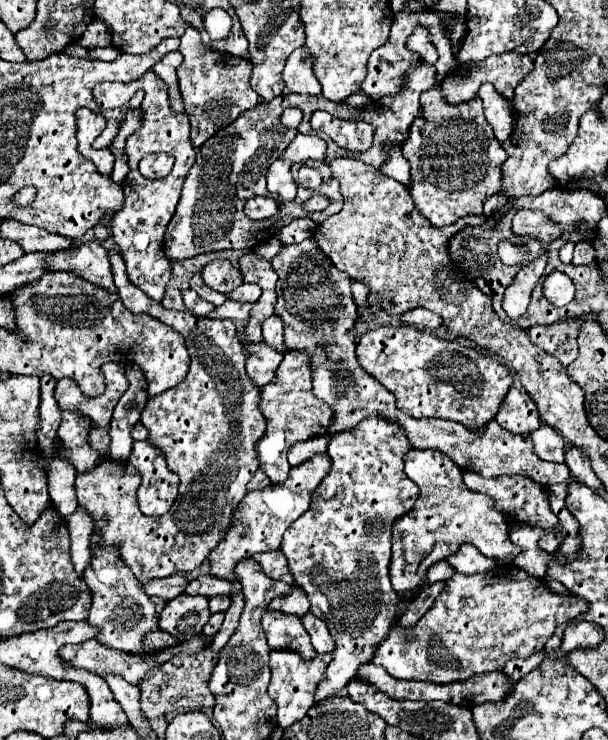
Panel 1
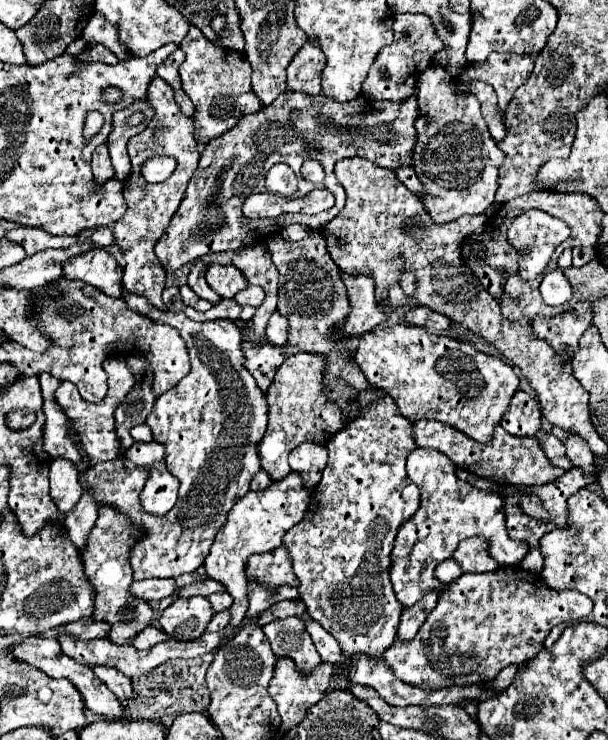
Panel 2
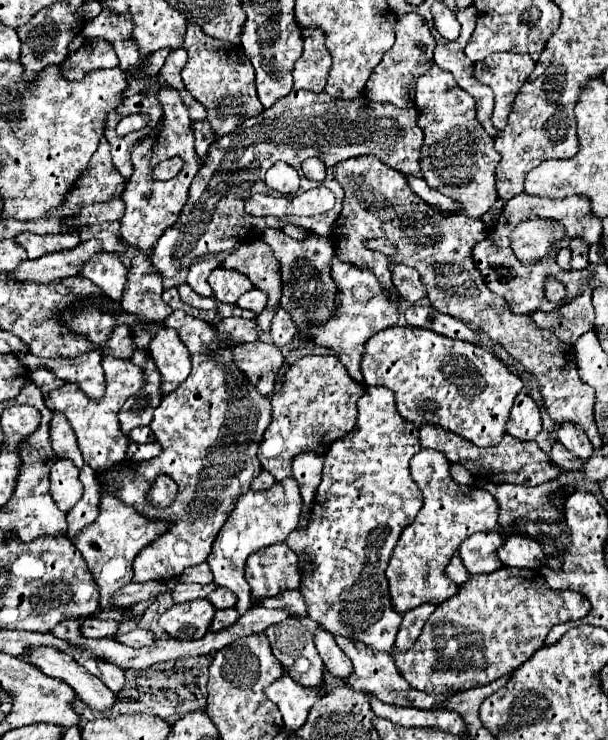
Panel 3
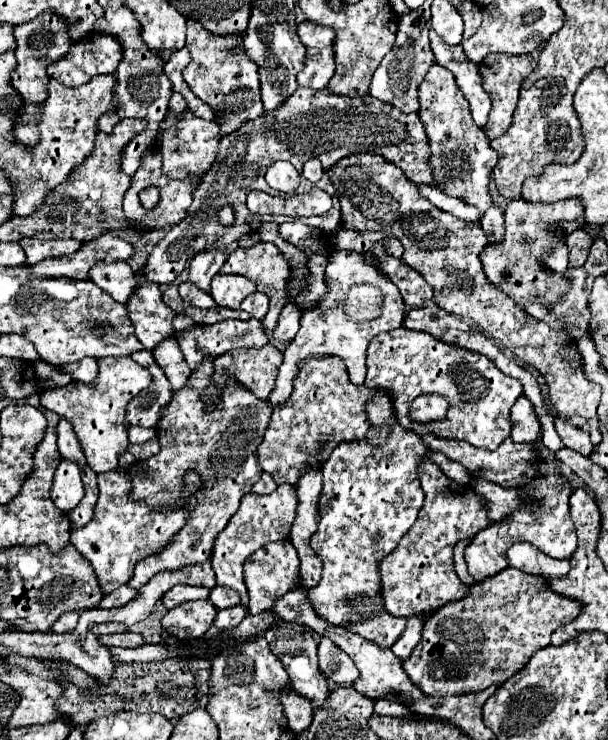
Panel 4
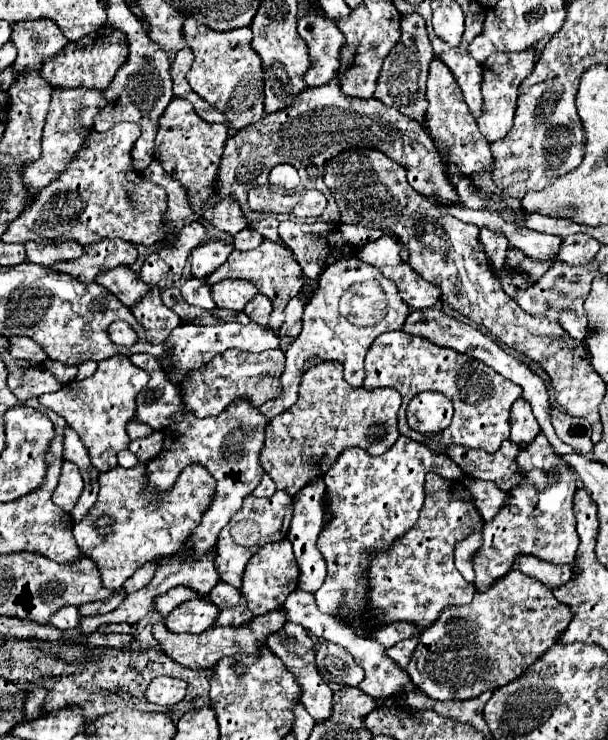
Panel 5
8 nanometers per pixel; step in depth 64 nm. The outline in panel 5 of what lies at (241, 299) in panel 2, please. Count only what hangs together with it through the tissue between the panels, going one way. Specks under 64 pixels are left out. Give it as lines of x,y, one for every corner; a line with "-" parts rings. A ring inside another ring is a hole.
256,294
244,308
244,312
250,316
252,322
260,324
260,326
268,326
268,316
272,312
272,304
266,296
262,294

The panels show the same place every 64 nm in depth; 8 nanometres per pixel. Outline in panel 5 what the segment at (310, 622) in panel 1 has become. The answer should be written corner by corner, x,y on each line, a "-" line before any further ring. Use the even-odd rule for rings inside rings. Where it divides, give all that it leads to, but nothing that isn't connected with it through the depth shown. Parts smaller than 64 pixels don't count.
322,642
316,654
316,666
326,682
356,686
364,680
364,670
354,662
354,658
340,646
332,642

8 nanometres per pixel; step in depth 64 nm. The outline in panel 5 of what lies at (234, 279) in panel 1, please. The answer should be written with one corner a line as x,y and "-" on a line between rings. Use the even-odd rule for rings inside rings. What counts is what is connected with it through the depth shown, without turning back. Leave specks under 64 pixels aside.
220,280
212,284
212,298
218,308
240,312
244,304
258,294
256,286
248,280

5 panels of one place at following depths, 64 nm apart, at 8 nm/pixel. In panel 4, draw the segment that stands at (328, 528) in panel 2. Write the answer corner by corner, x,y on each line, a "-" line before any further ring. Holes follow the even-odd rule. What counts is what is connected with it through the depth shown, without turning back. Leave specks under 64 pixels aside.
386,390
374,392
372,400
366,404
366,412
368,412
368,422
374,430
388,428
388,440
382,446
372,444
372,440
340,442
334,448
334,452
330,454
330,458
322,464
324,486
322,486
322,494
320,494
320,502
318,502
320,522
318,522
316,534
312,534
310,544
312,544
312,550
316,552
316,556
320,556
324,568
322,568
320,584
316,584
316,588
308,588
306,592
308,592
308,600
312,602
314,612
322,620
328,620
328,624
332,624
332,626
348,628
348,632
354,632
374,644
378,644
380,648
390,648
404,632
406,620
388,616
388,612
384,612
384,596
380,596
380,568
378,566
380,566
380,560
384,556
388,556
396,548
400,538
410,530
410,526
416,522
418,510
422,508
422,488
418,482
418,476
416,476
416,464
426,454
432,462
441,467
450,480
458,482
458,484
468,484
472,478
468,476
468,470
464,470
462,464
448,460
444,454
438,454
438,452
432,454
432,450
428,450
422,444
422,440
416,432
400,428
400,432
396,436
394,406
392,406

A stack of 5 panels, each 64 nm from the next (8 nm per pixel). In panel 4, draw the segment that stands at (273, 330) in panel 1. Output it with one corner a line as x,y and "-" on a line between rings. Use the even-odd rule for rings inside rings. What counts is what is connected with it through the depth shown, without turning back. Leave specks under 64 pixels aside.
286,304
280,312
280,320
272,332
272,338
276,342
290,342
300,328
300,316
302,314
298,308
294,308
292,304

